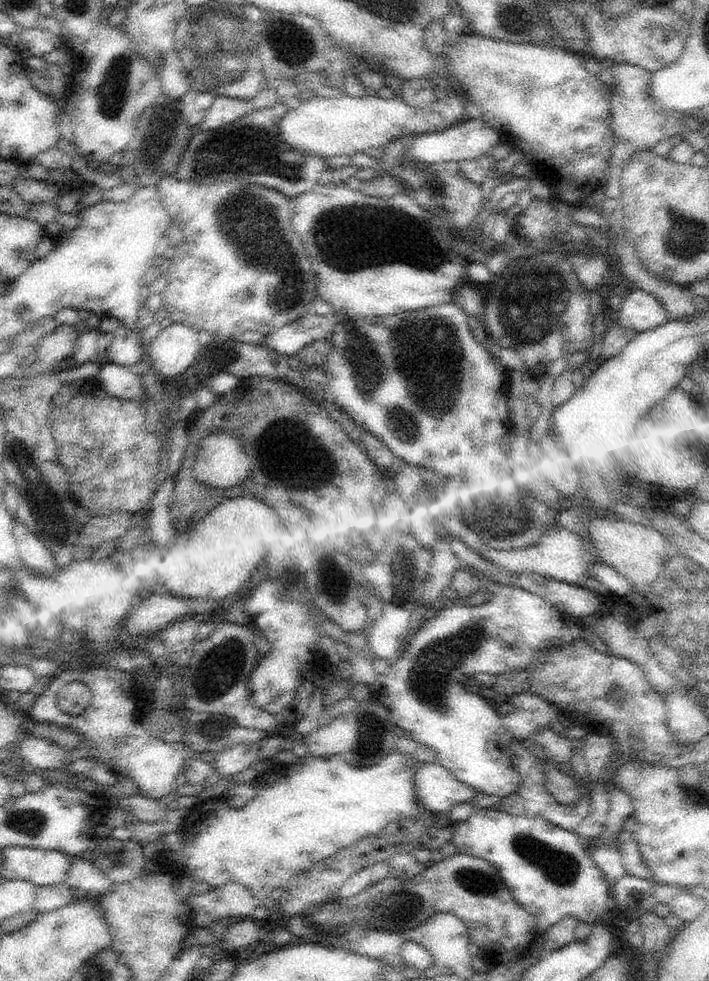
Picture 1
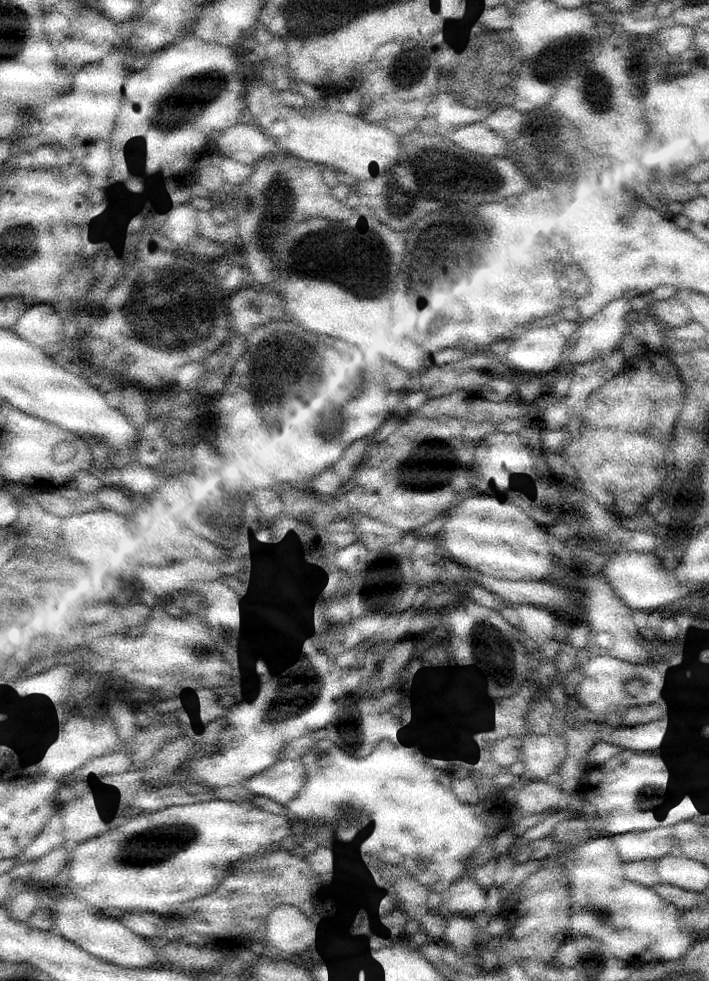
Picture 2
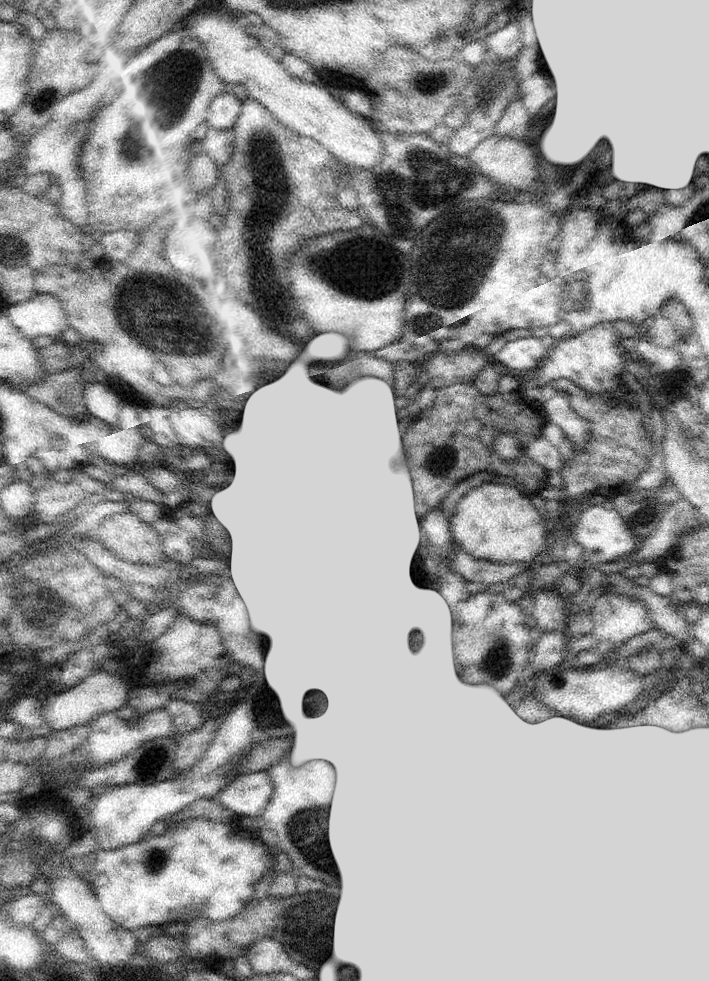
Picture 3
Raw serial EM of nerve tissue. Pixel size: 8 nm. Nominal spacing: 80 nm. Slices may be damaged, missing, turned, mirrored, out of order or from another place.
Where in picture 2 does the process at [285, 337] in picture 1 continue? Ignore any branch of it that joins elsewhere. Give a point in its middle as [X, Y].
[405, 353]

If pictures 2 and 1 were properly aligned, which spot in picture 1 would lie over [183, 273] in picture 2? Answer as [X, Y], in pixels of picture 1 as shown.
[524, 264]

